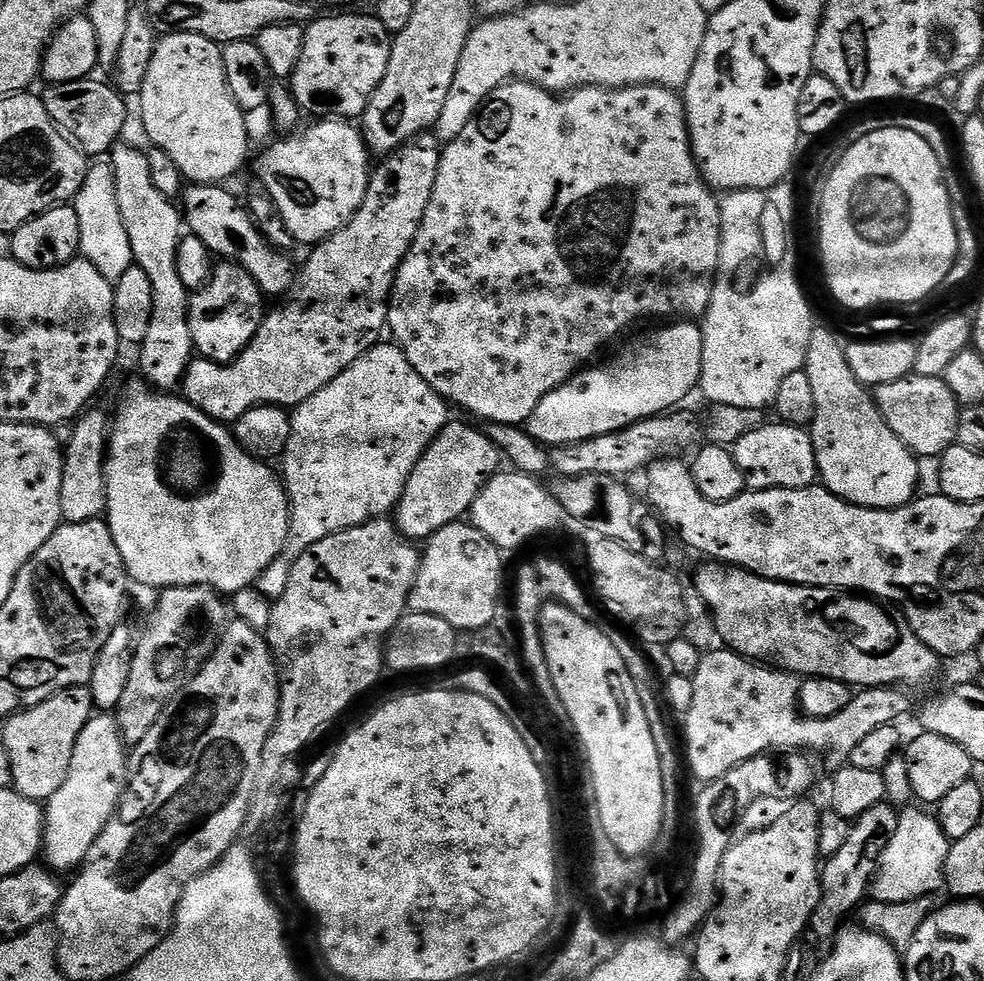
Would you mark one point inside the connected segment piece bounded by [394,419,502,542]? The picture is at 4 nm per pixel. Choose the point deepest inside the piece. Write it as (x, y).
(452, 472)

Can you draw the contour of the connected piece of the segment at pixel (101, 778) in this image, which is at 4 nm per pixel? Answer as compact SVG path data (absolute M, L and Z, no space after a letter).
M94 714L86 726L82 726L82 734L78 734L78 742L74 742L70 770L66 770L66 782L62 782L43 805L42 860L47 867L60 874L79 869L86 854L90 854L90 846L98 842L98 834L102 834L104 827L112 821L130 776L130 756L124 751L126 745L120 737L115 715Z

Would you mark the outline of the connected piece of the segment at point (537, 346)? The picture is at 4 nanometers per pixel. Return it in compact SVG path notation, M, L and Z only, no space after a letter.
M509 82L501 88L496 88L488 95L487 100L466 122L466 130L458 134L449 144L443 145L438 166L438 182L434 182L434 194L430 194L430 206L426 206L426 214L422 218L422 226L418 226L418 234L400 264L396 280L392 284L392 294L388 306L387 331L392 332L391 339L406 354L410 366L418 370L418 374L429 386L449 405L457 404L465 408L472 416L484 420L488 424L519 424L527 425L530 414L534 414L534 406L546 398L558 386L562 386L571 376L575 376L581 368L591 365L596 356L611 340L616 340L631 324L639 320L652 320L655 316L664 318L700 318L710 306L710 298L716 281L718 270L718 254L720 253L720 200L717 193L708 187L700 174L700 167L692 157L692 142L688 138L688 123L684 113L684 101L679 91L670 88L660 88L656 84L639 84L633 88L573 88L570 94L561 98L557 93L547 92L536 84Z

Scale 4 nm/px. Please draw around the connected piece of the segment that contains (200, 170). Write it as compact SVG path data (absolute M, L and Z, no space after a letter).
M169 31L167 35L161 35L156 41L154 58L150 58L150 70L146 70L146 82L142 82L142 90L138 97L138 103L140 103L140 120L144 123L144 132L152 139L151 143L155 147L166 150L166 154L170 154L170 162L174 162L174 166L178 166L178 170L185 181L192 184L223 185L225 182L228 182L224 180L238 175L240 167L248 160L248 124L244 121L247 120L246 114L238 106L238 102L234 102L234 98L230 94L230 86L226 86L226 70L222 62L221 45L210 42L210 38L206 38L202 34Z

